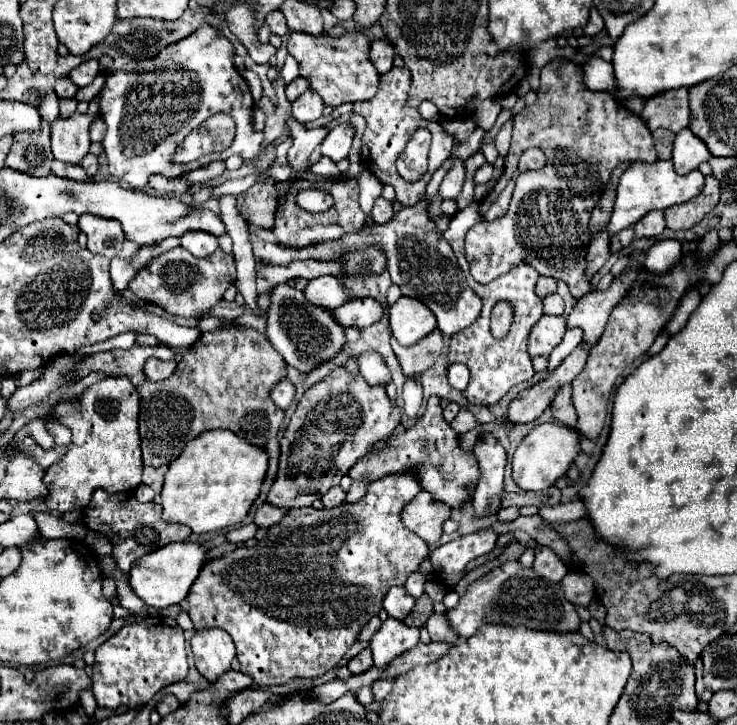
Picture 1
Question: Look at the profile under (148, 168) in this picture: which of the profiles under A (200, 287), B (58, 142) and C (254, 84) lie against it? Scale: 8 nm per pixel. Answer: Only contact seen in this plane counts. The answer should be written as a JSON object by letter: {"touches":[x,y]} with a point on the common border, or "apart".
{"A":"apart","B":{"touches":[98,105]},"C":{"touches":[248,87]}}

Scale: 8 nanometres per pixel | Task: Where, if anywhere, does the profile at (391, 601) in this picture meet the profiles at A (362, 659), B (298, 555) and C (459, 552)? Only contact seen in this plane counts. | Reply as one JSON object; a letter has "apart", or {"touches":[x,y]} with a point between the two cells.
{"A":"apart","B":{"touches":[388,591]},"C":"apart"}

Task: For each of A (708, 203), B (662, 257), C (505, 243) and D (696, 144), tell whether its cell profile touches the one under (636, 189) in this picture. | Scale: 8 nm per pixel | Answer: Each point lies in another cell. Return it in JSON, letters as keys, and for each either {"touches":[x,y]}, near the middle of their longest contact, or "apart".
{"A":{"touches":[687,200]},"B":"apart","C":{"touches":[644,162]},"D":{"touches":[678,172]}}

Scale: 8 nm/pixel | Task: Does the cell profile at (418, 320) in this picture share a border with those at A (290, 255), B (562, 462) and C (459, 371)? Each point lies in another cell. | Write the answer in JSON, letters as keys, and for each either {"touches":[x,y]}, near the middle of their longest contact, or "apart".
{"A":{"touches":[425,305]},"B":"apart","C":"apart"}

